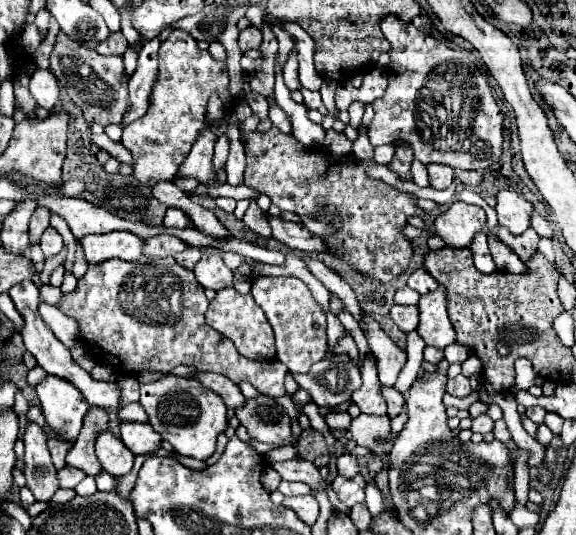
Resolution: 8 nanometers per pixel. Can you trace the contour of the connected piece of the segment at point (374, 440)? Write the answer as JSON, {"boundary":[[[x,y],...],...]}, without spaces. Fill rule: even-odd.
{"boundary":[[[359,414],[351,420],[349,432],[359,446],[369,448],[373,454],[389,454],[395,442],[391,434],[391,418],[389,416],[367,416]],[[381,440],[385,440],[381,444]]]}

